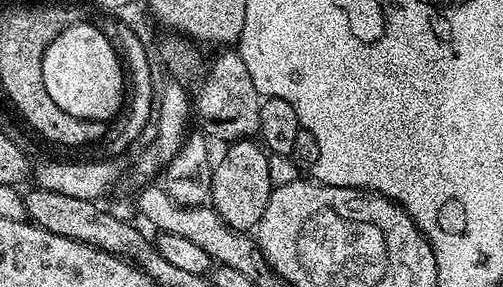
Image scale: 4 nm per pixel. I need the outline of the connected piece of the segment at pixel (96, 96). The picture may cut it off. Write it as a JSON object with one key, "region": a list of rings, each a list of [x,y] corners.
{"region":[[[85,20],[67,26],[62,33],[46,48],[42,56],[40,71],[42,84],[46,84],[46,92],[62,112],[70,112],[70,116],[85,118],[91,122],[111,123],[116,113],[121,113],[126,102],[126,70],[122,65],[121,55],[114,45],[113,39],[106,37],[96,24]]]}

